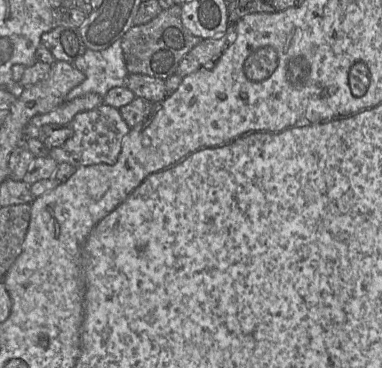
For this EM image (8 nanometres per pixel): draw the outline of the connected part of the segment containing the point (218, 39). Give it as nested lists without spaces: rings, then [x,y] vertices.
[[[231,23],[224,33],[203,39],[182,58],[175,74],[185,77],[203,66],[214,63],[235,37],[236,23]]]

